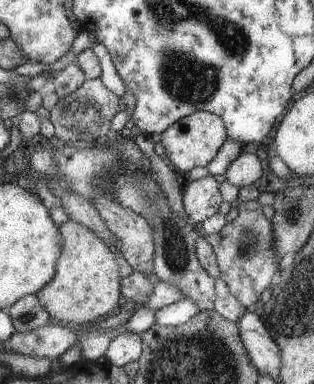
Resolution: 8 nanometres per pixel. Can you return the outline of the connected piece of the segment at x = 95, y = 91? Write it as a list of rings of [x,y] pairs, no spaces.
[[[100,78],[87,79],[76,92],[59,99],[59,102],[51,109],[51,120],[55,127],[56,141],[59,143],[85,143],[102,138],[110,132],[112,118],[123,111],[122,98],[118,98],[104,86]]]

